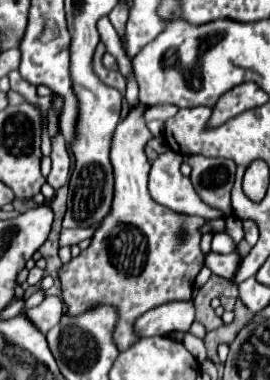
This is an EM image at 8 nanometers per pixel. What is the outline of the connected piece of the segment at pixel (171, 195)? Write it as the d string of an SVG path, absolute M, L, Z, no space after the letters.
M167 151L155 159L151 165L148 176L148 189L151 197L177 213L183 215L199 215L207 221L211 219L225 219L225 213L221 209L213 209L201 201L201 197L195 193L189 177L183 177L179 171L179 165L183 163L183 157L179 153L173 153L173 159Z

